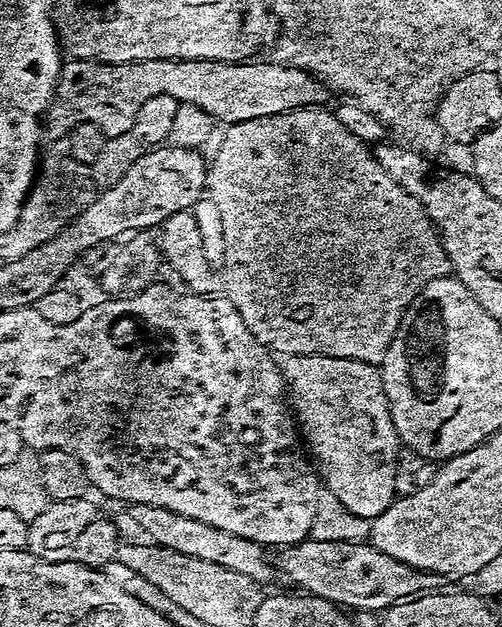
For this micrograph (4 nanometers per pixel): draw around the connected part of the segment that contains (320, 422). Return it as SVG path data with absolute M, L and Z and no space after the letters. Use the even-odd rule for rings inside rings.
M303 354L283 360L283 375L288 399L299 425L299 431L319 469L324 487L329 488L341 502L365 520L383 512L395 498L393 479L398 479L399 441L389 403L381 385L381 373L372 363L328 354Z

